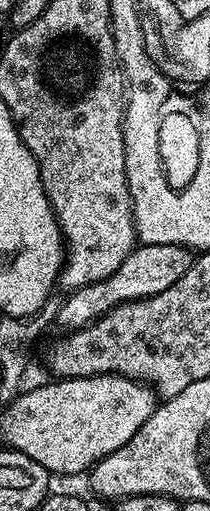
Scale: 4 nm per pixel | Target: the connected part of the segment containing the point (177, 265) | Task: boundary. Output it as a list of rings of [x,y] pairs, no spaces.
[[[138,243],[133,252],[127,254],[127,258],[123,260],[123,266],[119,266],[119,270],[115,270],[115,274],[83,288],[72,289],[66,295],[69,297],[56,305],[58,310],[56,327],[65,328],[61,330],[85,328],[100,316],[105,316],[111,310],[115,310],[117,304],[126,304],[132,300],[142,300],[148,296],[163,294],[163,290],[167,290],[167,286],[175,286],[175,282],[179,282],[179,278],[183,278],[183,274],[187,274],[194,259],[194,253],[183,246]]]

